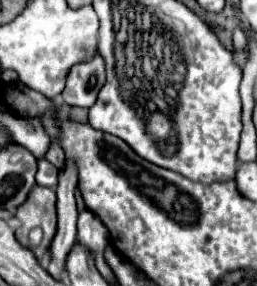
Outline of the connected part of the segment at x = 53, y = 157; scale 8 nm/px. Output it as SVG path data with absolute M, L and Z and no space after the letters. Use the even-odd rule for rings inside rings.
M52 142L52 144L50 144L50 150L48 150L48 154L46 154L46 160L48 160L50 164L54 164L58 172L62 172L62 168L64 168L64 152L62 152L62 146L58 146L58 144Z

